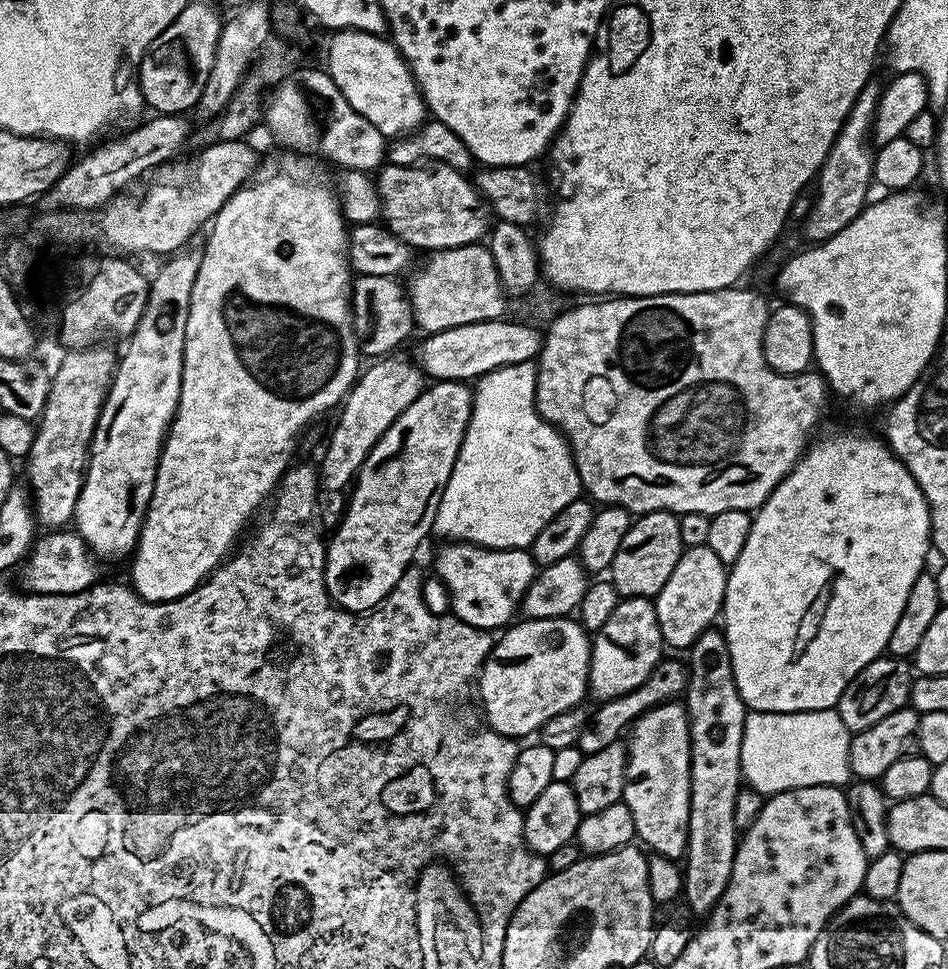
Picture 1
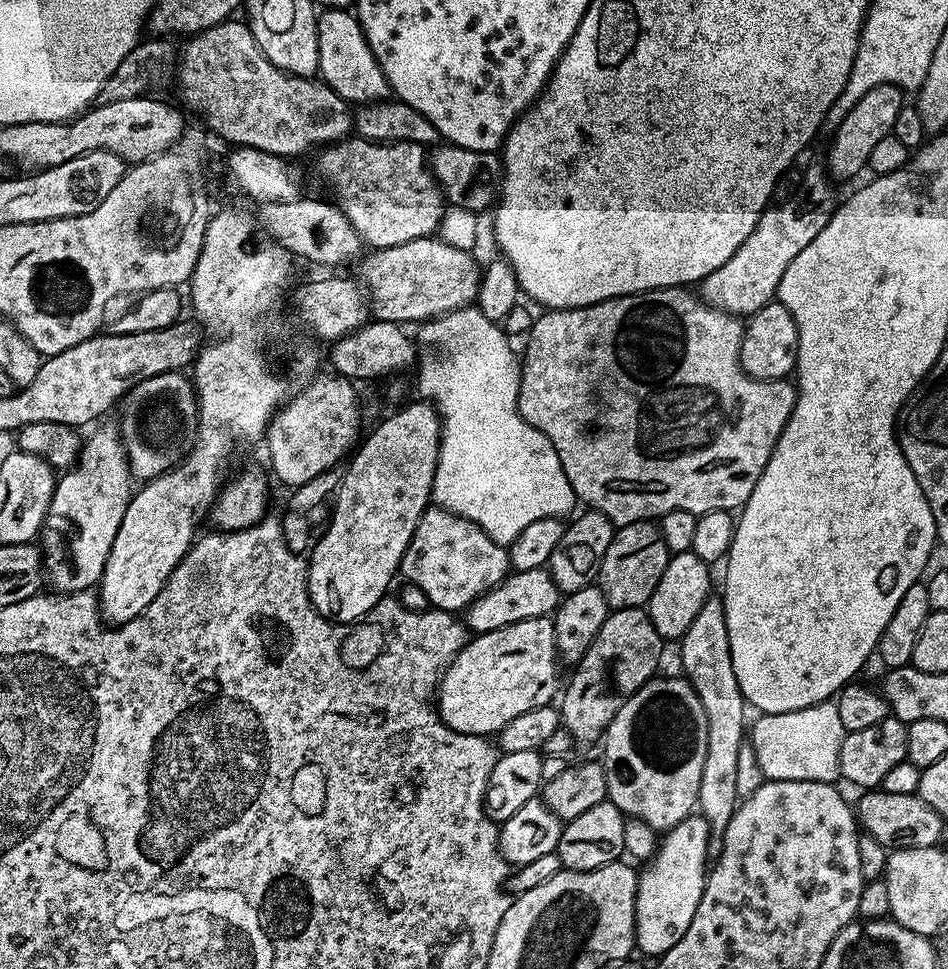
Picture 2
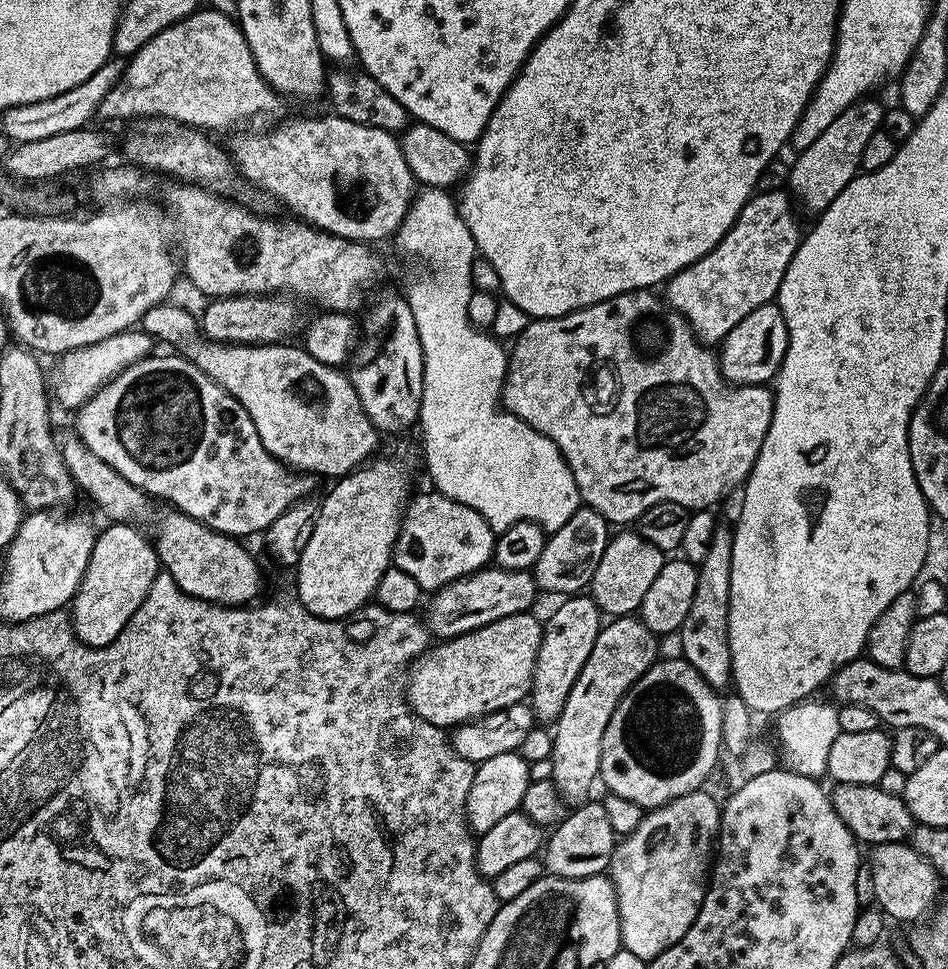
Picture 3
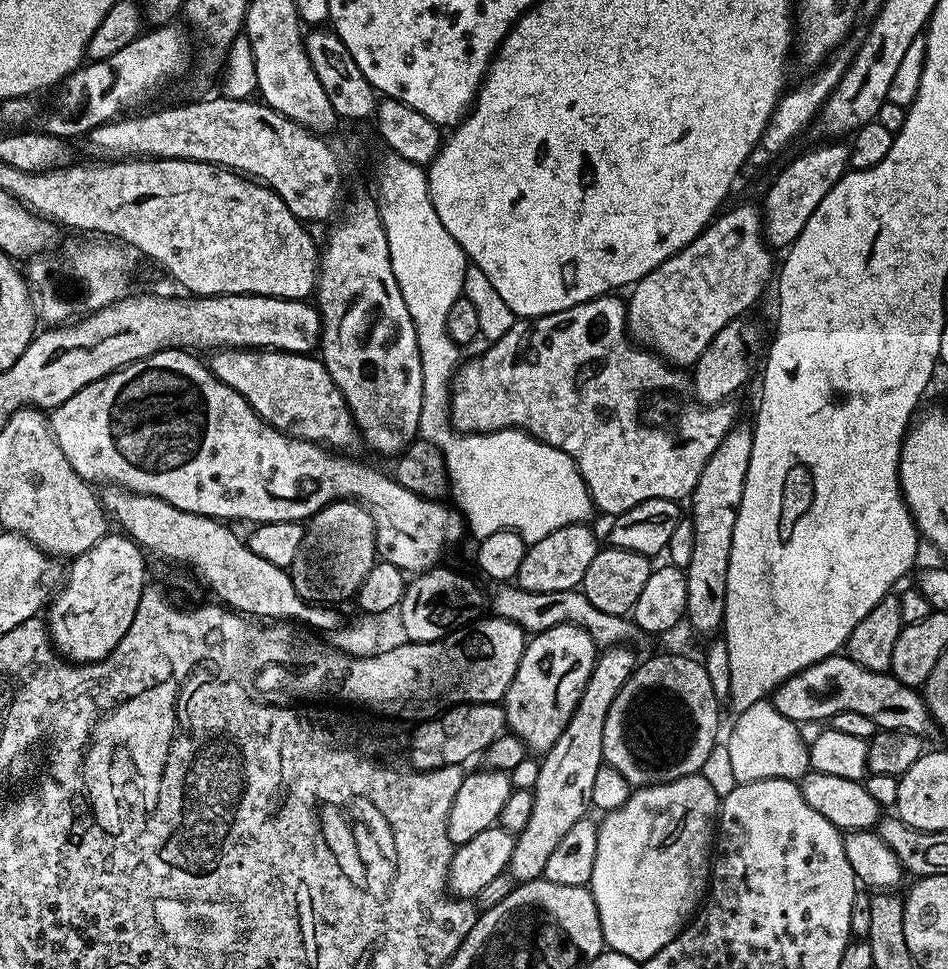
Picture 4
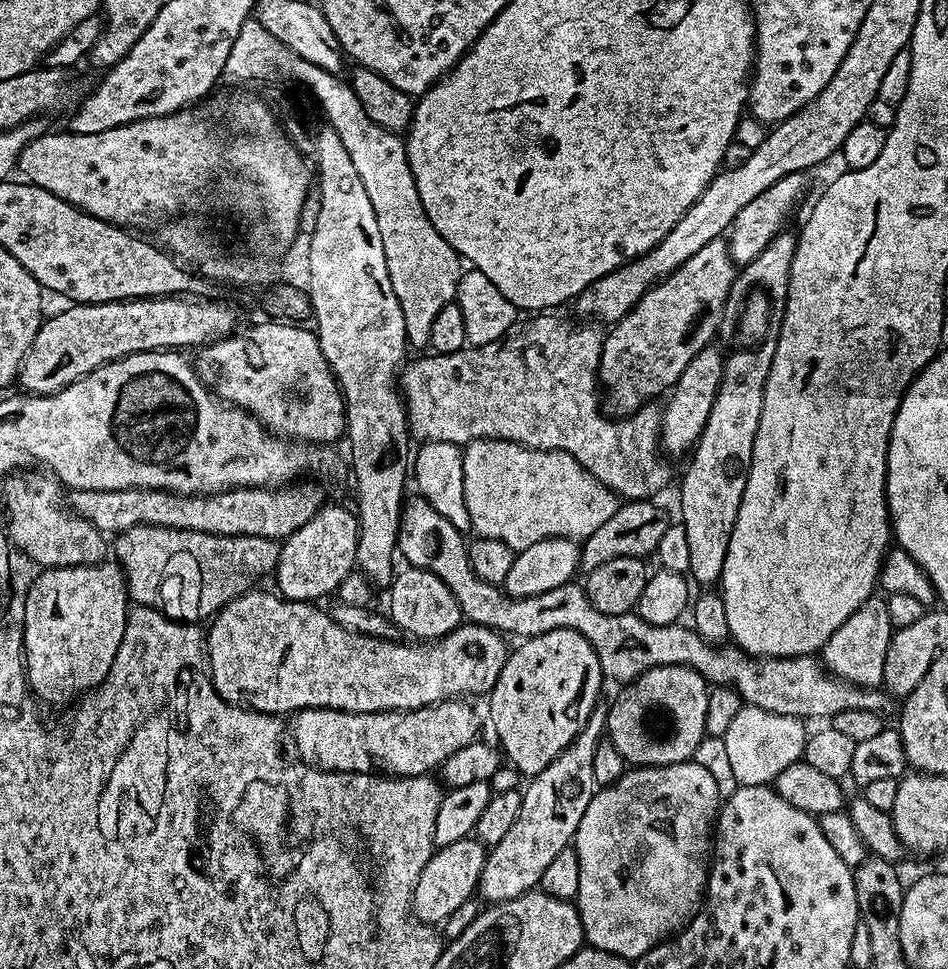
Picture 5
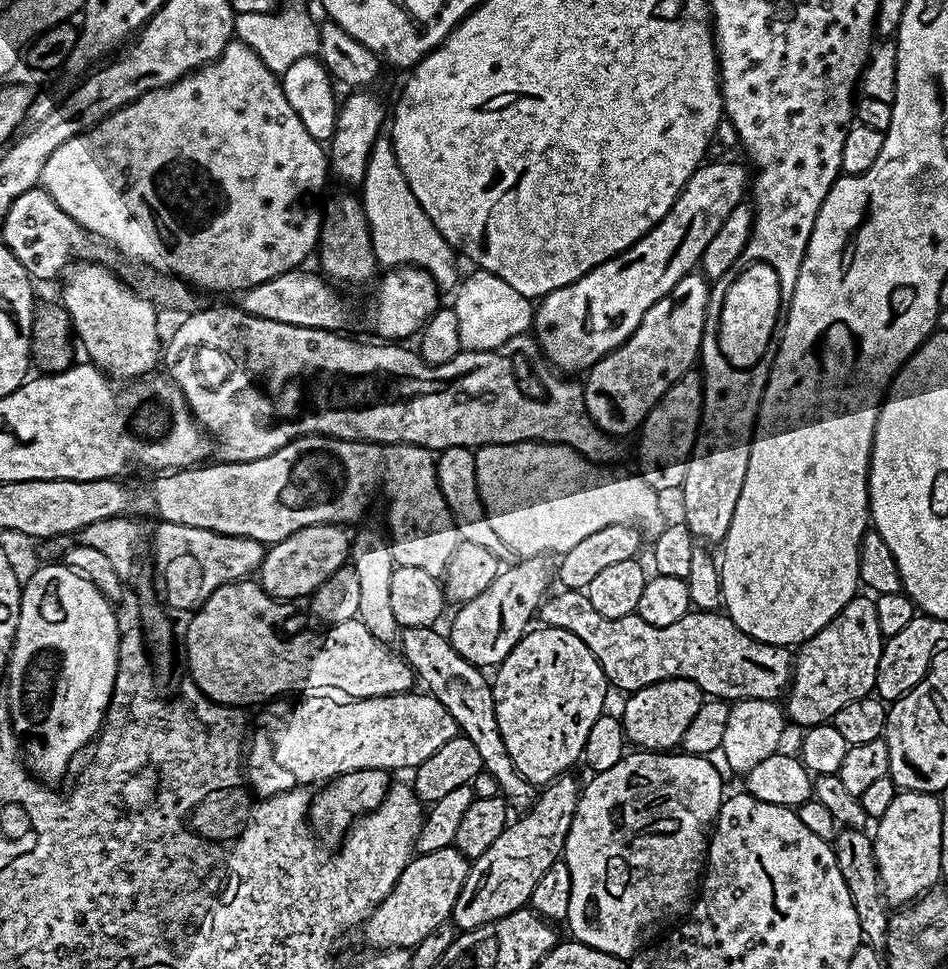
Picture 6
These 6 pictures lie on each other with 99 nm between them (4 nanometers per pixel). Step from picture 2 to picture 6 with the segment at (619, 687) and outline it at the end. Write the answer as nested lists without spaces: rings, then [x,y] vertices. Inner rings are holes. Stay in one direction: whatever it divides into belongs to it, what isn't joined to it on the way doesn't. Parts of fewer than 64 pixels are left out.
[[[572,774],[561,776],[541,791],[544,793],[526,816],[517,824],[516,821],[509,823],[502,835],[477,860],[471,861],[468,876],[452,907],[450,920],[457,929],[465,933],[475,932],[517,912],[531,901],[538,878],[542,878],[542,874],[561,859],[564,839],[568,837],[581,791],[581,785],[576,785]]]

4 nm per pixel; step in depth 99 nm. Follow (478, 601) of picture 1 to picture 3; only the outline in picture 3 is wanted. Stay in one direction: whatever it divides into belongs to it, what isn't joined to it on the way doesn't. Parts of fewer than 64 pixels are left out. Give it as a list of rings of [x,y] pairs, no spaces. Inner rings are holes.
[[[435,490],[418,492],[409,499],[400,517],[400,536],[396,540],[396,545],[392,547],[394,567],[406,570],[406,574],[410,574],[410,578],[414,578],[414,582],[418,582],[418,586],[428,594],[436,592],[439,588],[445,588],[458,578],[489,567],[493,563],[492,551],[496,545],[497,533],[492,531],[486,518],[482,518],[478,510],[470,510],[470,506],[462,506],[462,502],[454,502]]]

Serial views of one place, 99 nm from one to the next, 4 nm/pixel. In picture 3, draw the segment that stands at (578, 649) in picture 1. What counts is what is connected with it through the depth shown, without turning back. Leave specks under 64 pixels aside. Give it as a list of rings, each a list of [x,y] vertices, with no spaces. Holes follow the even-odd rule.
[[[531,611],[510,614],[510,618],[498,618],[498,622],[490,622],[486,626],[482,626],[473,632],[467,632],[461,636],[453,636],[445,639],[443,642],[437,643],[440,644],[437,648],[436,645],[429,647],[428,651],[411,665],[410,676],[412,672],[412,681],[409,682],[408,688],[406,684],[406,699],[408,705],[422,718],[426,718],[426,722],[430,722],[434,726],[445,730],[451,730],[455,728],[457,724],[465,724],[468,720],[476,720],[480,716],[485,716],[491,712],[500,712],[504,708],[509,708],[510,706],[521,703],[532,691],[532,675],[534,674],[534,666],[538,658],[540,643],[544,637],[544,624],[542,620],[532,615],[533,613]]]

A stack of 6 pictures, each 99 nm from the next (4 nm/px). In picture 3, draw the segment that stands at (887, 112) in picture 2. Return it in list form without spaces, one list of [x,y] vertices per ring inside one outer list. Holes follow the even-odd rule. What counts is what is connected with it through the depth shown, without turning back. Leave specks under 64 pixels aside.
[[[861,99],[855,106],[838,114],[838,118],[826,126],[826,131],[795,157],[797,160],[792,164],[786,188],[799,207],[801,204],[813,214],[826,211],[830,202],[834,202],[834,198],[838,198],[838,194],[842,194],[842,190],[846,190],[848,183],[861,171],[862,150],[866,150],[871,135],[881,131],[886,111],[885,105],[872,99]]]

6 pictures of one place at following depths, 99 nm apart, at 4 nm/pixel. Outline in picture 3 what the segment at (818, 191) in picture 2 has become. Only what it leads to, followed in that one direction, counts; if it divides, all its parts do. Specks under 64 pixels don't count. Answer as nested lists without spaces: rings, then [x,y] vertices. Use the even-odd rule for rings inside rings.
[[[757,191],[746,206],[742,206],[734,226],[730,226],[722,242],[718,242],[710,254],[698,258],[698,262],[686,266],[663,285],[663,299],[688,319],[700,343],[719,345],[724,336],[746,318],[746,314],[775,301],[786,266],[790,266],[802,239],[802,228],[800,232],[792,208],[794,204],[787,191]]]

